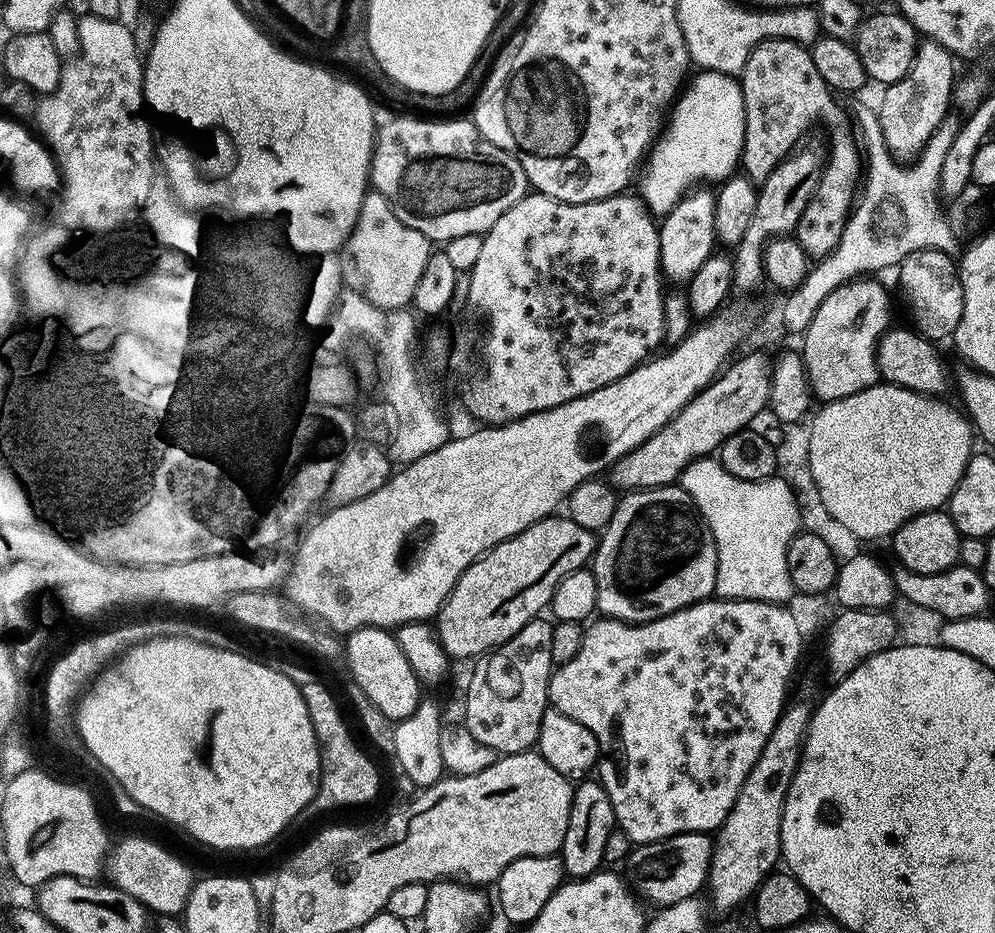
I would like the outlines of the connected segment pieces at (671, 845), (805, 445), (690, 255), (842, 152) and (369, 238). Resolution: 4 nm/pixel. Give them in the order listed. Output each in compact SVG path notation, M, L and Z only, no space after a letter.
M683 832L665 840L635 845L626 861L627 867L632 867L631 887L649 905L655 906L699 897L708 883L712 841L713 837L707 832Z
M805 419L788 423L781 427L780 431L783 432L784 436L776 444L777 471L793 489L801 510L803 529L816 534L818 538L822 539L822 542L825 542L826 546L830 547L837 561L843 562L861 553L860 544L862 545L862 542L852 531L844 530L822 503L821 495L818 494L817 484L814 482L813 475L810 474L809 470L810 430L811 425Z
M692 190L663 217L660 229L660 270L669 281L691 281L693 275L710 258L717 247L714 230L715 195L710 191Z
M764 40L746 58L746 66L739 74L740 89L744 99L744 113L746 114L746 134L744 135L744 152L740 155L743 175L747 176L753 184L763 184L765 178L775 170L783 160L792 155L794 149L805 139L811 124L822 122L832 128L832 138L825 168L820 175L819 186L812 201L800 219L798 239L809 257L821 258L828 256L835 250L843 228L848 220L854 205L856 193L862 176L862 158L860 148L855 138L849 113L834 100L828 83L814 70L811 51L805 45L795 44L789 40Z
M369 190L364 196L358 222L343 246L342 256L346 261L347 279L350 282L352 279L363 299L379 308L408 308L418 278L422 278L422 270L426 270L426 262L433 251L433 245L422 233L410 230L406 222L398 222L396 209L385 196Z

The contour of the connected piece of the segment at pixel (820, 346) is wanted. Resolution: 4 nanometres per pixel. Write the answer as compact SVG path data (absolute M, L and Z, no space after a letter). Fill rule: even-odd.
M855 278L838 286L820 306L802 335L804 369L817 401L829 404L881 383L876 344L892 320L892 300L876 278Z

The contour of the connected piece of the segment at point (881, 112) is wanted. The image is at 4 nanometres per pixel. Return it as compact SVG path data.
M921 41L906 78L883 89L884 94L876 109L885 144L896 161L910 162L916 159L941 122L947 119L955 91L954 63L955 57L940 43Z

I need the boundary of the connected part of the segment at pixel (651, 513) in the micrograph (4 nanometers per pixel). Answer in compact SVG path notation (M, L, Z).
M665 486L663 488L645 488L638 492L625 492L617 499L614 514L610 518L607 527L602 530L602 535L599 537L594 553L594 559L590 564L590 571L596 576L596 585L598 586L596 606L601 617L609 620L620 620L623 624L645 624L651 620L657 620L660 616L668 616L671 612L688 608L691 604L699 604L701 600L707 600L713 595L716 589L715 539L682 487Z

